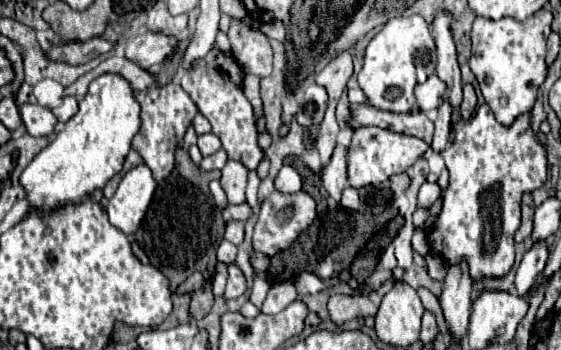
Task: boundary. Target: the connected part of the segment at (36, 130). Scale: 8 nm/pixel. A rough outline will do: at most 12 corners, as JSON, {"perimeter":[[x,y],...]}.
{"perimeter":[[22,104],[28,134],[50,134],[58,122],[40,104]]}

